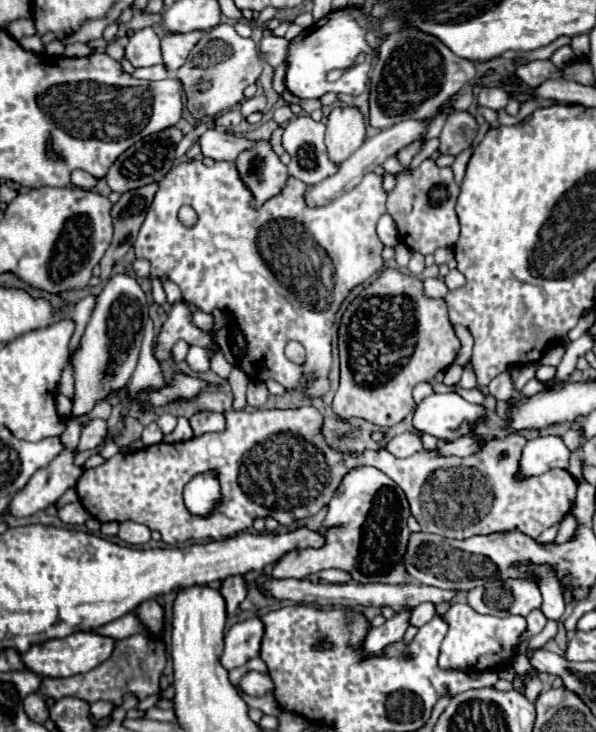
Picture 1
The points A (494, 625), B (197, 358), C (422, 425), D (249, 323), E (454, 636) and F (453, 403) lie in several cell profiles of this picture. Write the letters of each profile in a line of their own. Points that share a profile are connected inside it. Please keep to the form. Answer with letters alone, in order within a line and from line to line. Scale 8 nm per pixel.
A E
B
C F
D

